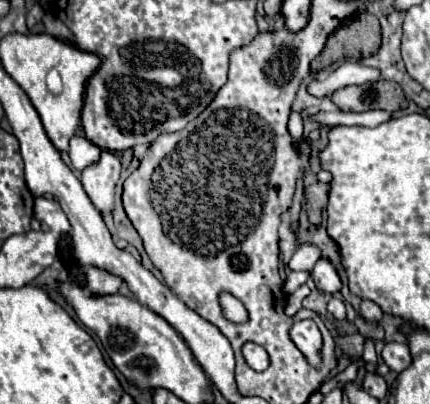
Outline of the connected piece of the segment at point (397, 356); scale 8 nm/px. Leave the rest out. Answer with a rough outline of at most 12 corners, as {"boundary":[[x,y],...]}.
{"boundary":[[387,342],[381,358],[395,372],[411,364],[409,346]]}

